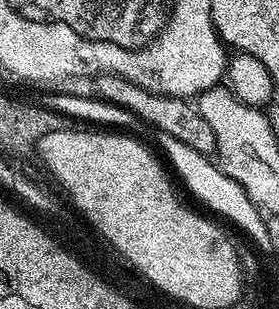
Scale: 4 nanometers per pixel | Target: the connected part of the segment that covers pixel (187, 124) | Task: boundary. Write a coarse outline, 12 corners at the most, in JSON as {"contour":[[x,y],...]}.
{"contour":[[101,73],[90,96],[133,111],[199,152],[215,133],[192,102]]}

